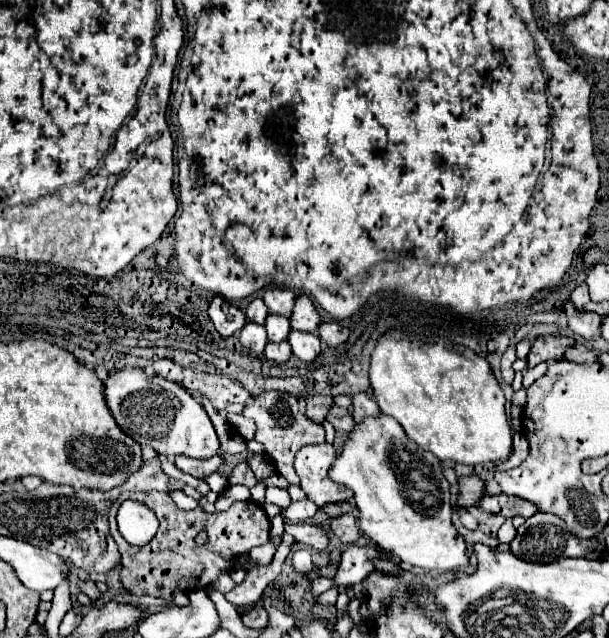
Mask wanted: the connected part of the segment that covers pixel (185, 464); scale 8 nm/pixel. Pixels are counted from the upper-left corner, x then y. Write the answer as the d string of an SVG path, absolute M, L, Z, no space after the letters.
M216 454L208 460L194 460L194 458L186 458L186 456L176 456L176 466L182 472L188 472L194 478L202 478L202 480L206 480L212 472L218 472L222 464L224 464L224 458L220 454Z

